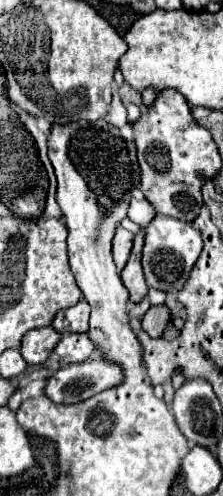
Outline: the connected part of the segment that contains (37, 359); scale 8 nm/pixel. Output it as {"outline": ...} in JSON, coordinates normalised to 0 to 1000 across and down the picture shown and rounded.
{"outline":[[[179,659],[143,663],[99,683],[99,720],[126,736],[188,736],[215,728],[224,712],[260,696],[269,675],[242,667],[242,659]]]}

